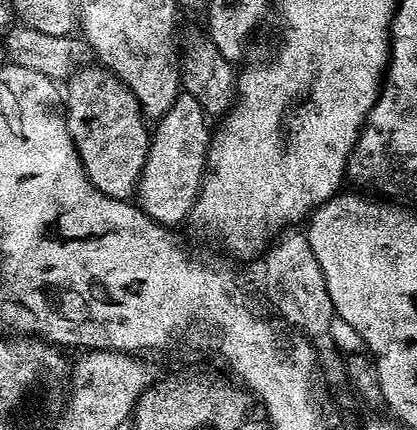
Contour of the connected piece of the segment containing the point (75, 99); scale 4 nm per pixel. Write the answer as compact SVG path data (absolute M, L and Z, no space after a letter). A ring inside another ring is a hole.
M96 66L68 76L69 88L63 91L65 120L89 180L112 199L128 200L144 173L151 131L145 128L147 119L132 89L112 71Z

